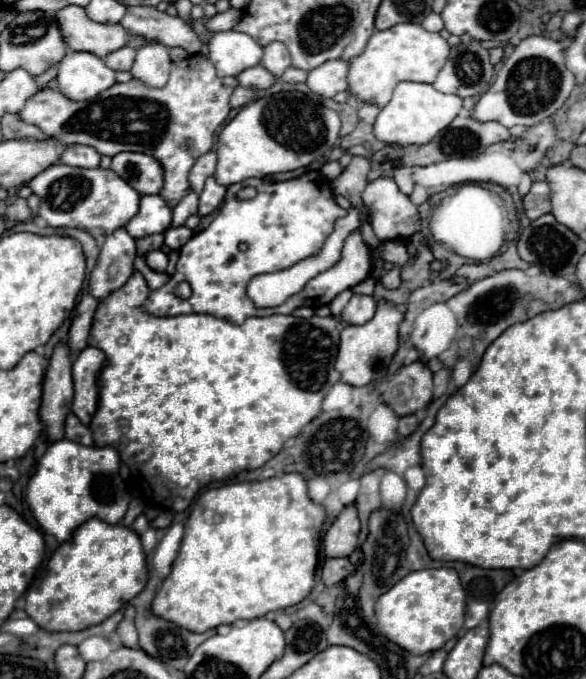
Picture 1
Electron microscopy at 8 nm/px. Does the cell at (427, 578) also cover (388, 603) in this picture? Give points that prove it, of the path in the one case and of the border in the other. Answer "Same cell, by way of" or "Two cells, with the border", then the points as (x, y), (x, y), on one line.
Same cell, by way of (411, 582), (388, 601)

